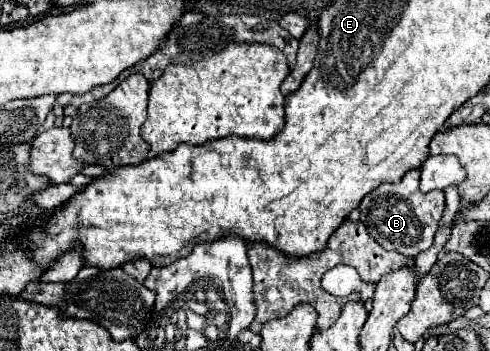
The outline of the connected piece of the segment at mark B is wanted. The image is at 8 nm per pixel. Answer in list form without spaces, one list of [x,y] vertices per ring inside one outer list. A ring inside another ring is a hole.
[[[405,179],[401,183],[383,183],[379,185],[377,189],[373,189],[359,205],[359,213],[361,213],[361,221],[363,225],[367,227],[367,233],[385,249],[393,249],[393,251],[399,251],[403,253],[405,257],[413,259],[415,255],[419,255],[421,251],[429,249],[431,243],[433,243],[433,235],[439,227],[439,221],[441,221],[441,215],[443,215],[443,209],[445,209],[445,195],[443,191],[429,191],[429,193],[421,193],[421,191],[413,191],[407,199],[405,199]]]

